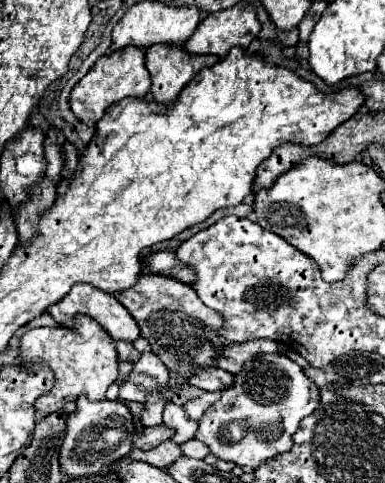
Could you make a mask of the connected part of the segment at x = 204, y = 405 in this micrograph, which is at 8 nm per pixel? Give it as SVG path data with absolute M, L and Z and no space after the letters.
M215 391L215 393L203 393L201 397L187 401L187 403L183 405L183 409L187 411L187 415L189 415L193 421L199 421L201 415L203 415L219 397L221 397L219 391Z

